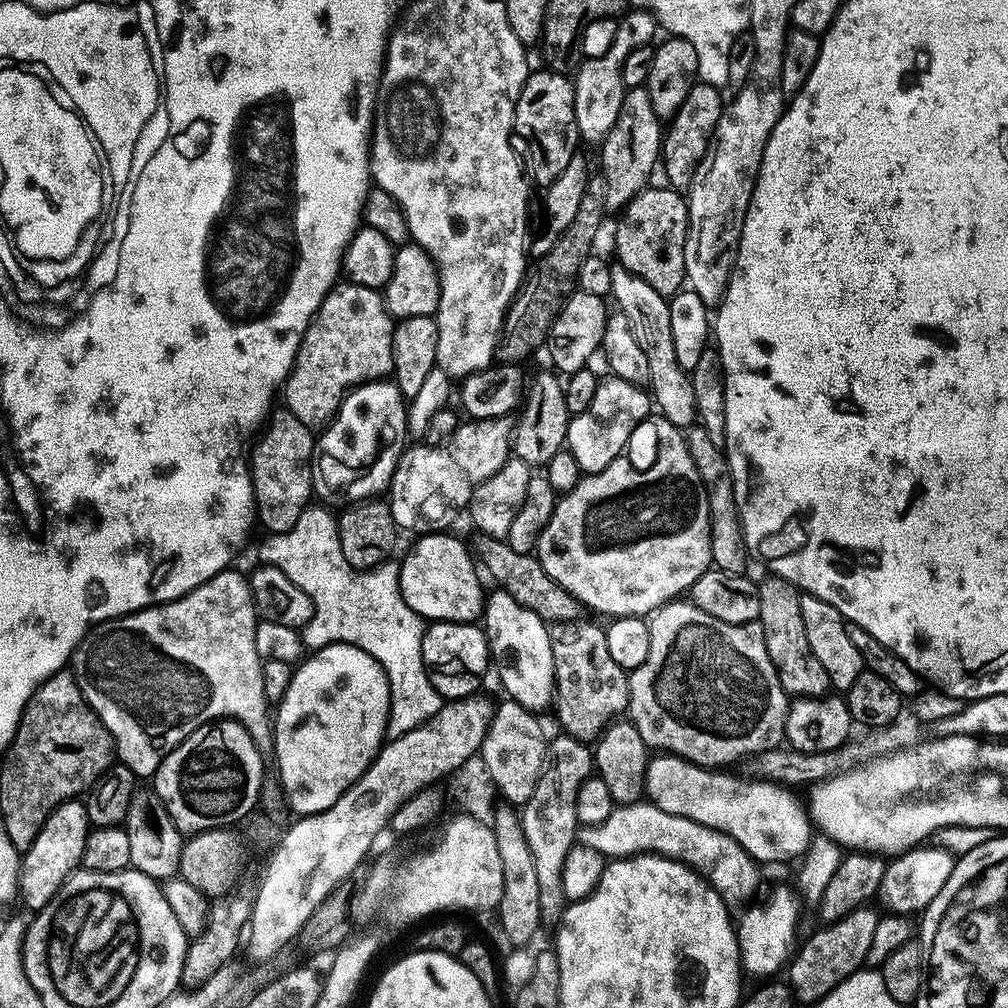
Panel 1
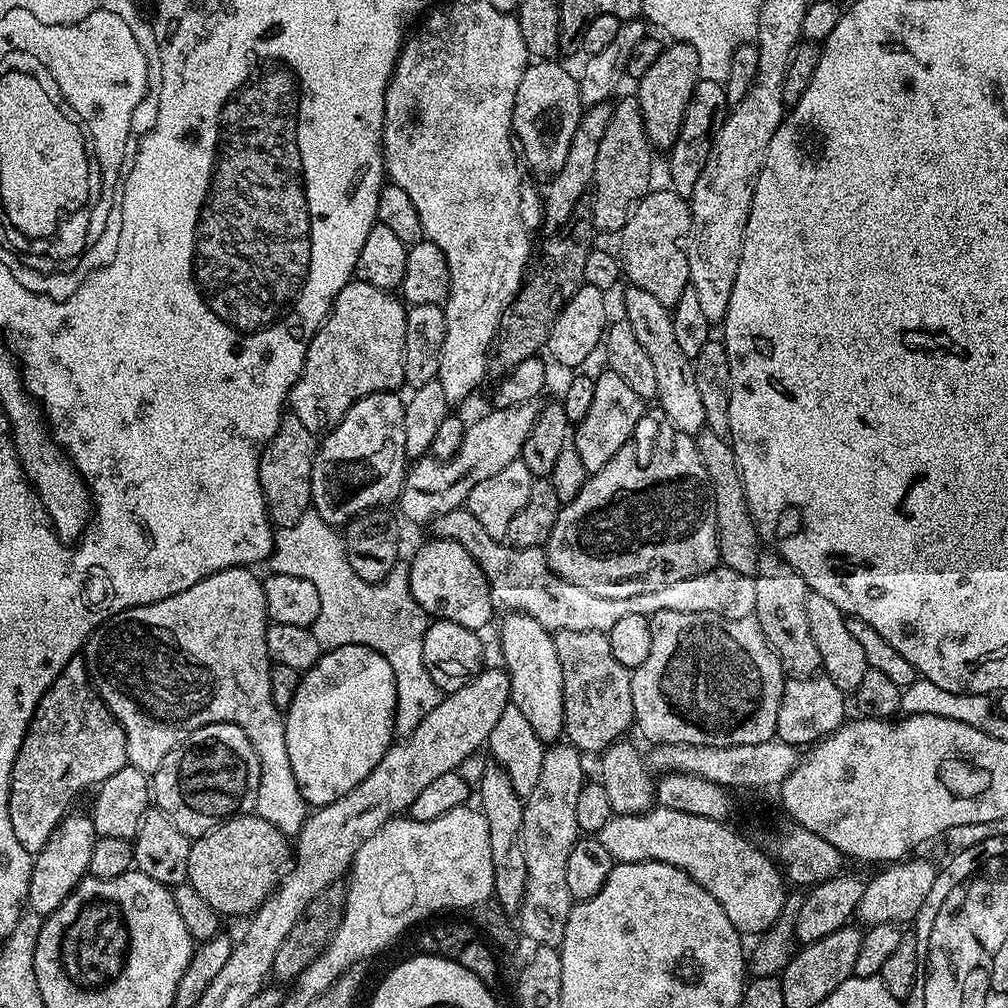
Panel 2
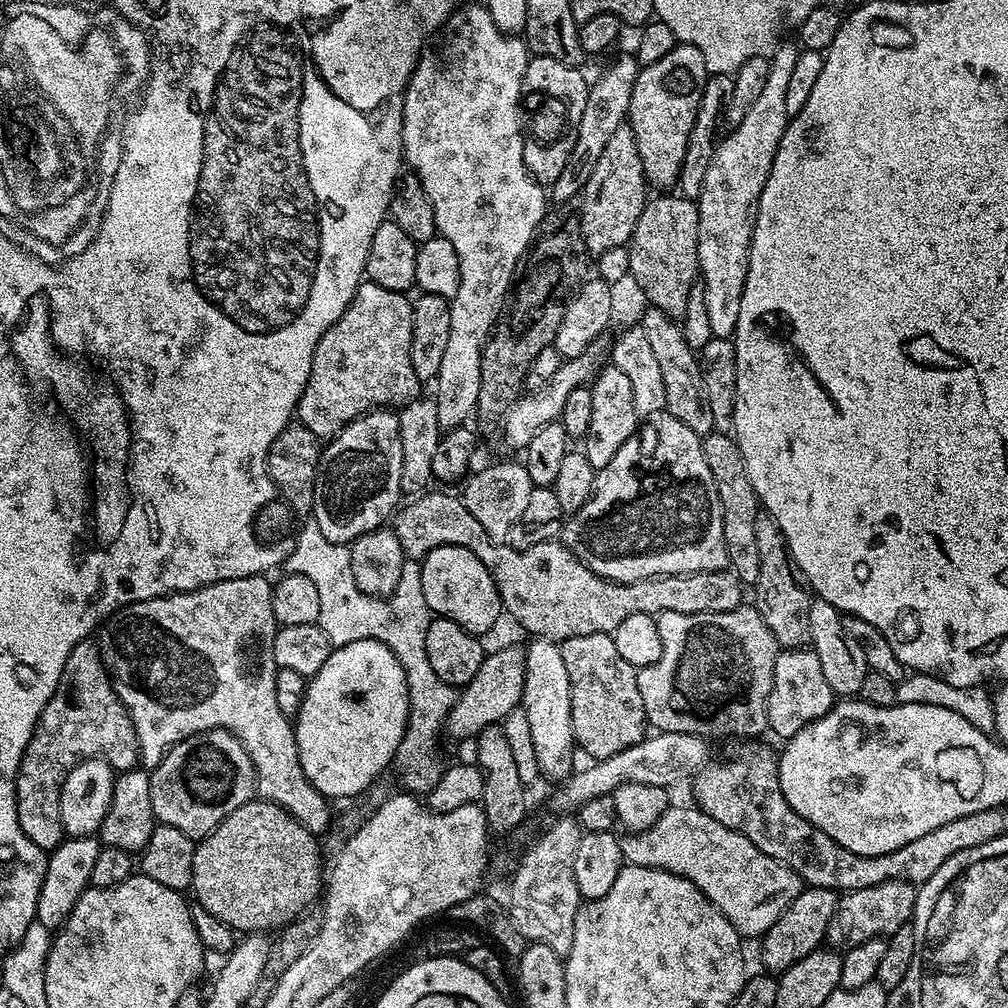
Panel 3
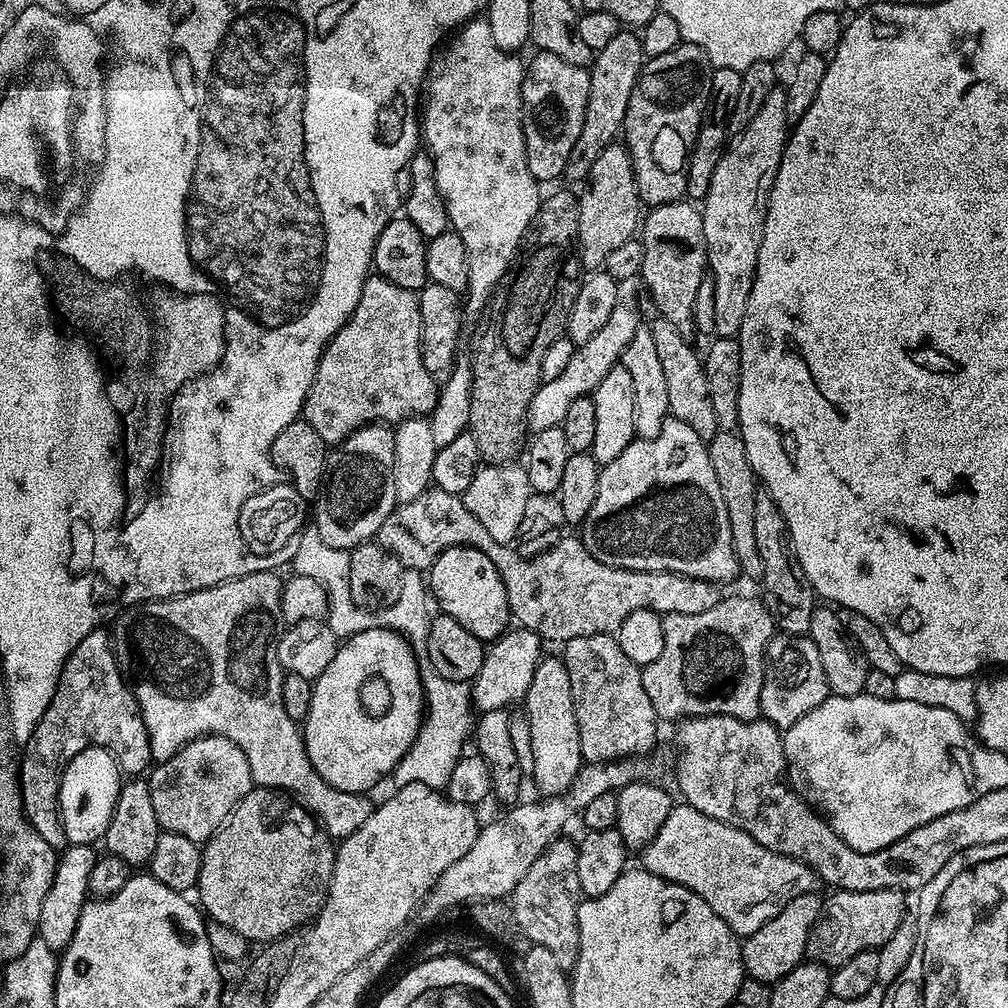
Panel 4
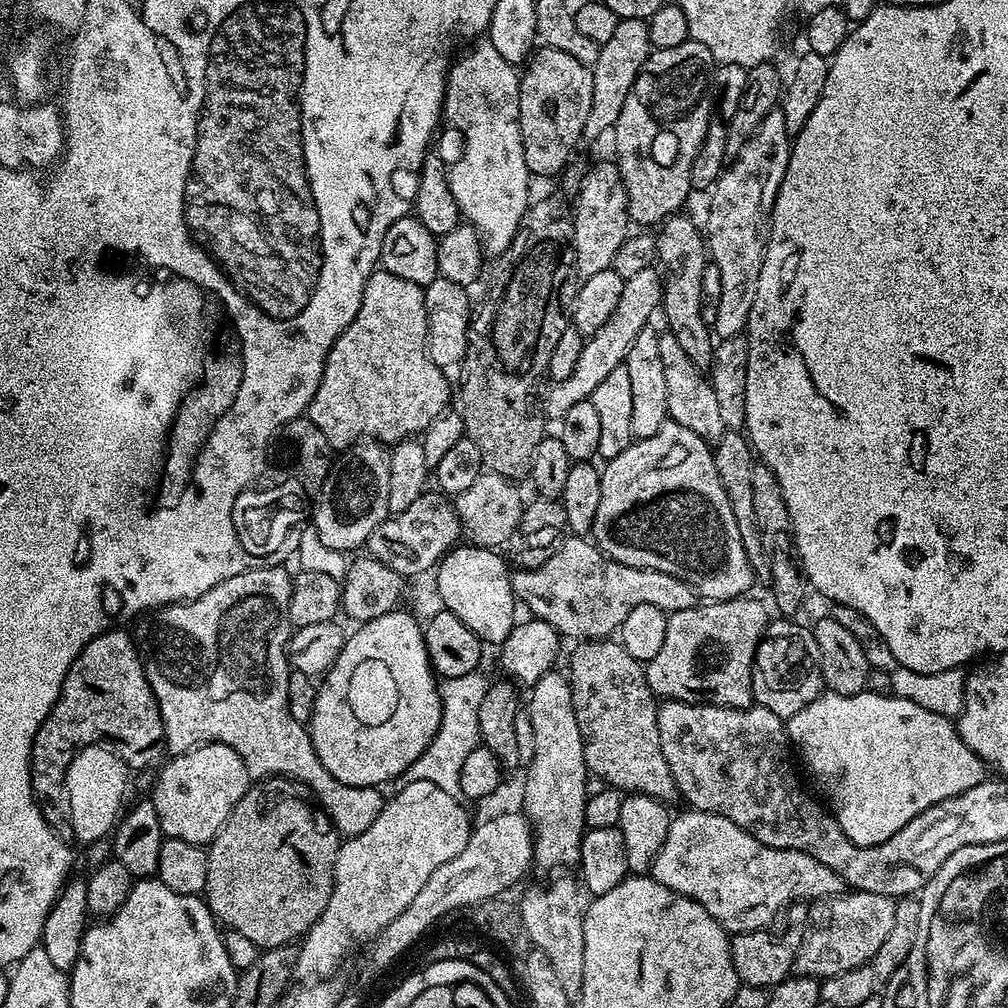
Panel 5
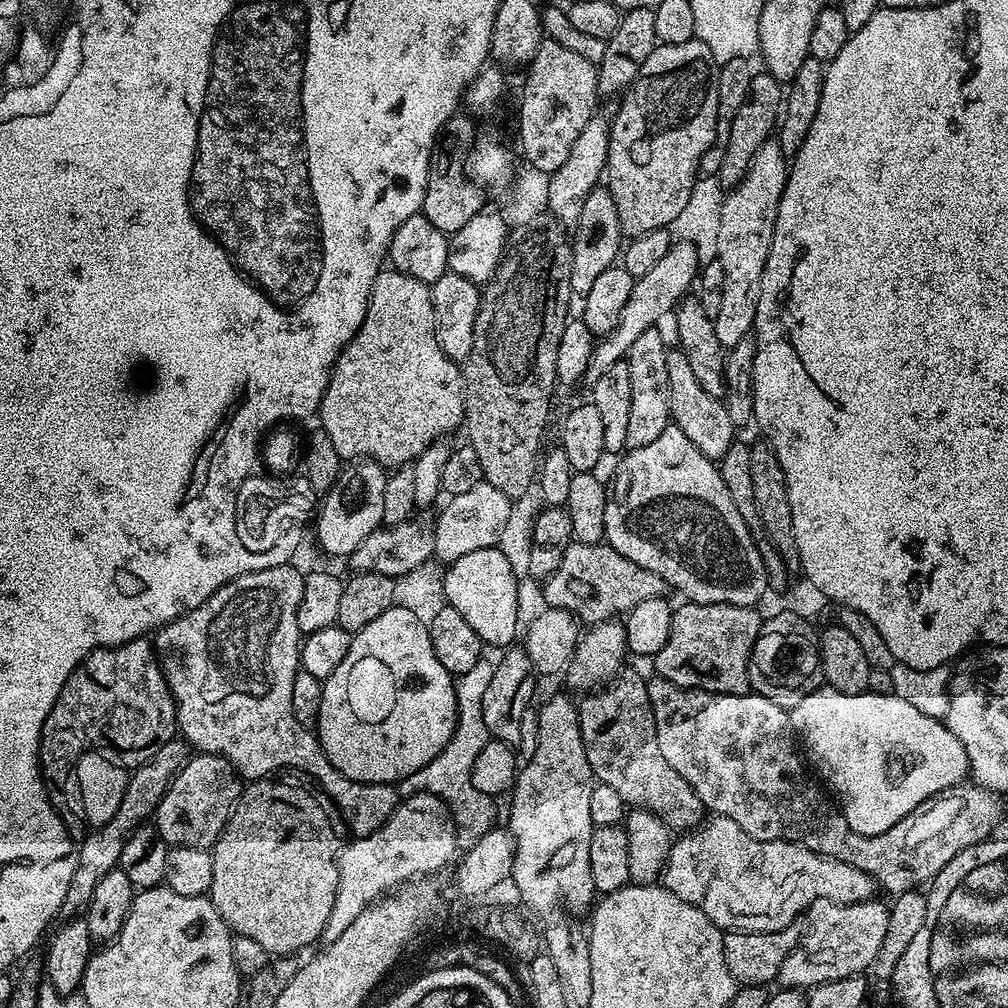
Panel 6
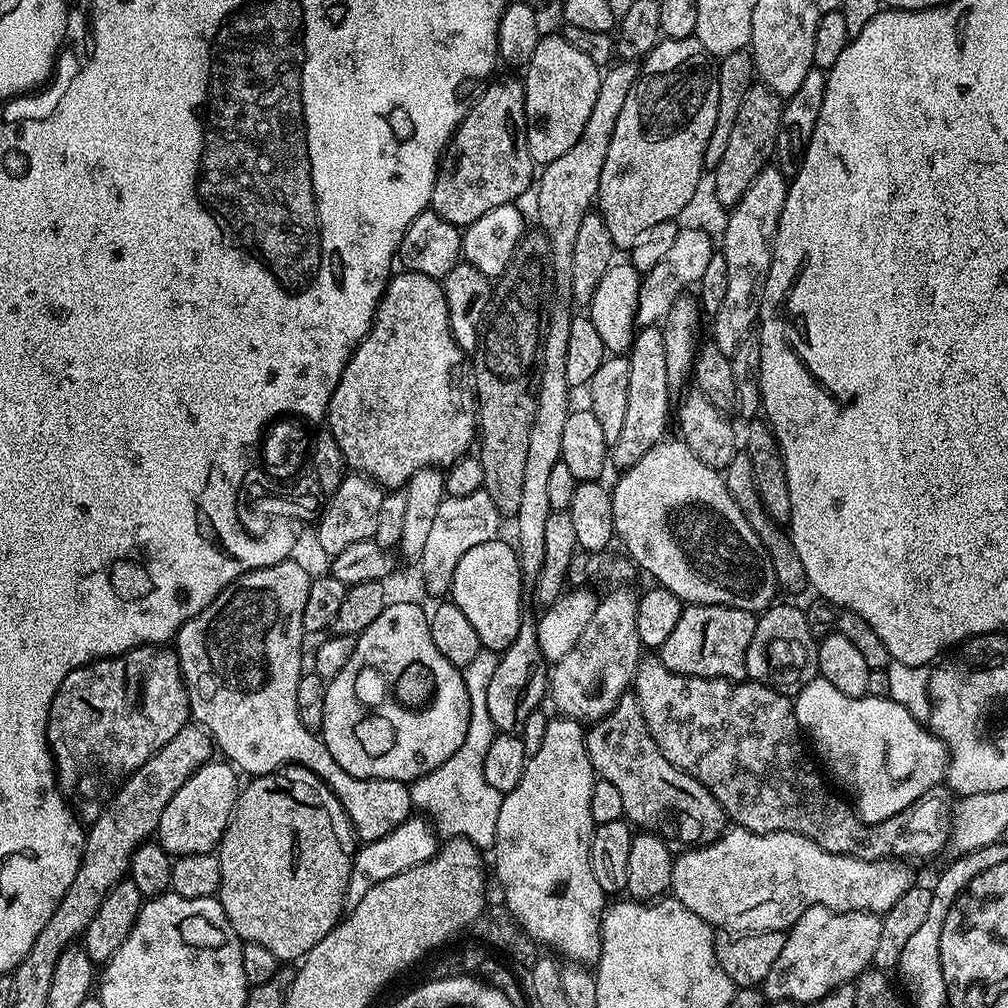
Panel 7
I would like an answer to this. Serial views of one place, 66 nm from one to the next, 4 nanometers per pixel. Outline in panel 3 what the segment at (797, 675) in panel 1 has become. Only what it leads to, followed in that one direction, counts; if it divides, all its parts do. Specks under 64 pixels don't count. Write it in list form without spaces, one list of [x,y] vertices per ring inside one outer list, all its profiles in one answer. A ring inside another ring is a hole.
[[[762,514],[754,522],[754,531],[758,541],[758,555],[762,561],[758,582],[754,585],[754,592],[756,592],[754,606],[762,614],[762,622],[770,626],[770,634],[774,634],[777,645],[781,649],[808,648],[812,643],[810,606],[814,593],[809,588],[808,580],[802,574],[800,567],[792,561],[786,538],[776,521],[771,516]]]

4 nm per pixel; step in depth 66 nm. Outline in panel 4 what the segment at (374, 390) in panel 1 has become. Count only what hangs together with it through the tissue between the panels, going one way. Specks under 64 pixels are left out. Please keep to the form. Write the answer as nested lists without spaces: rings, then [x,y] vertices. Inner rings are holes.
[[[387,424],[359,428],[329,451],[324,483],[314,501],[314,526],[326,546],[351,550],[375,537],[382,522],[397,506],[393,466],[394,431]]]

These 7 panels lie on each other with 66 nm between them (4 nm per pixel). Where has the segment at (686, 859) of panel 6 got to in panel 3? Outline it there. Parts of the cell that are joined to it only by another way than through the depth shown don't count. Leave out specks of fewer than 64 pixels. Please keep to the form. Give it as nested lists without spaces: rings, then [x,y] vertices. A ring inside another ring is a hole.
[[[669,806],[654,826],[621,835],[620,845],[628,864],[661,868],[694,882],[744,938],[763,936],[806,887],[790,866],[762,854],[750,838],[714,822],[710,814],[695,806]]]

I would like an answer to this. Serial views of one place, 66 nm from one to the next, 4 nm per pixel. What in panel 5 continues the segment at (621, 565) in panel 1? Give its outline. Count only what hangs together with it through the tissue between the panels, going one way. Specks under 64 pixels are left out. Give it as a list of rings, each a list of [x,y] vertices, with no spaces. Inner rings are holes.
[[[667,420],[658,430],[658,434],[650,434],[650,438],[637,440],[618,458],[607,461],[603,465],[600,477],[602,478],[602,498],[598,501],[598,514],[594,516],[594,526],[590,533],[596,547],[604,551],[614,562],[622,562],[626,566],[635,568],[649,568],[650,570],[662,570],[666,574],[674,574],[682,578],[690,587],[695,588],[697,593],[705,601],[715,602],[718,600],[734,600],[743,597],[754,585],[754,573],[752,563],[746,554],[746,546],[742,542],[742,534],[738,534],[738,522],[734,522],[734,510],[730,510],[730,498],[726,498],[726,490],[722,490],[722,478],[718,478],[718,470],[714,466],[712,457],[713,449],[709,441],[698,438],[694,430],[686,430],[686,426],[678,426],[678,422]]]

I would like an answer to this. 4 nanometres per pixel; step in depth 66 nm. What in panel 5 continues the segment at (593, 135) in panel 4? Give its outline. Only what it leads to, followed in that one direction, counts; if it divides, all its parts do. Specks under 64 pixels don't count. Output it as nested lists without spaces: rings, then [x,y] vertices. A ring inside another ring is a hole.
[[[638,18],[620,20],[614,29],[614,35],[600,45],[598,62],[591,65],[594,98],[590,102],[590,114],[586,114],[583,135],[585,141],[596,140],[603,132],[611,133],[615,129],[618,114],[622,114],[622,102],[626,102],[626,94],[630,94],[638,74],[645,71],[653,51],[648,22]]]

